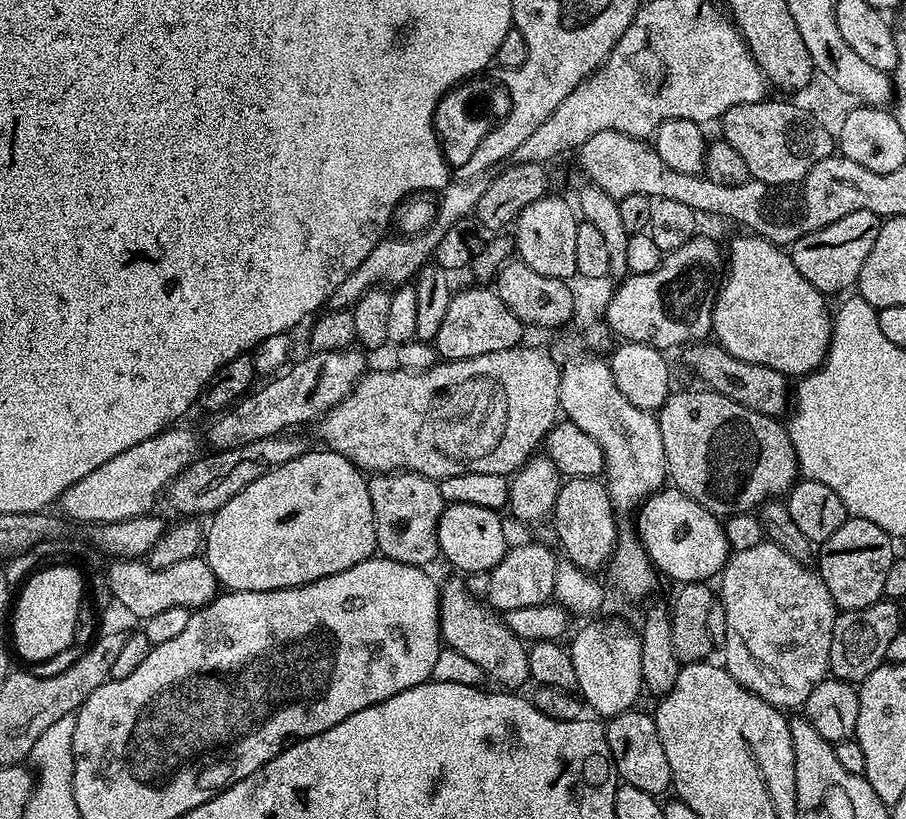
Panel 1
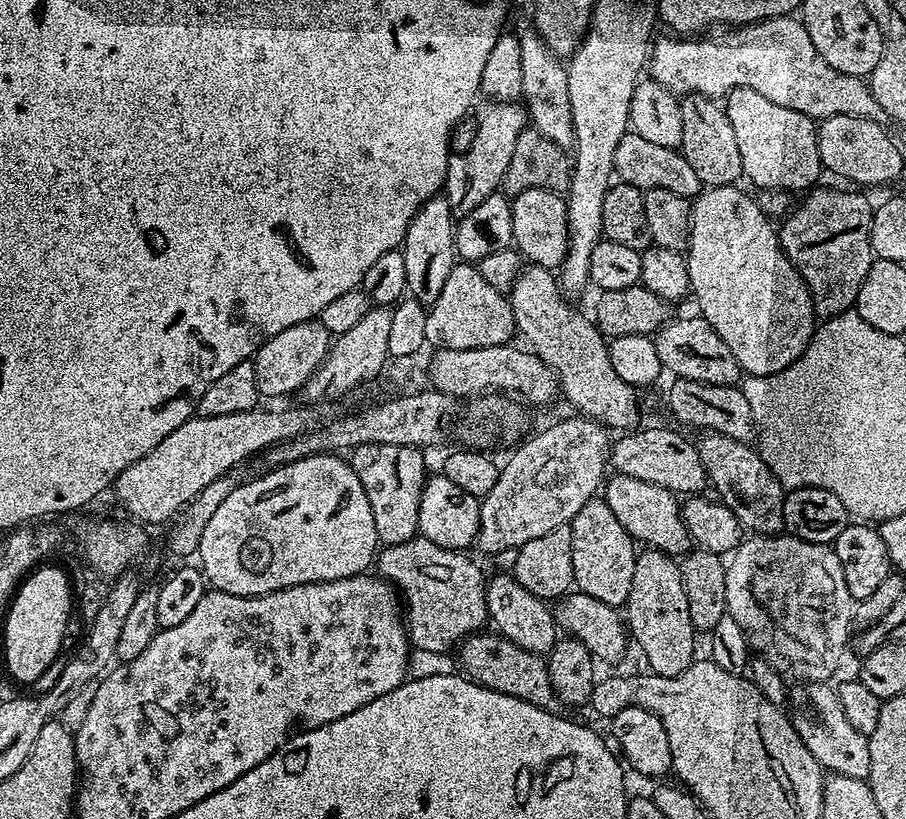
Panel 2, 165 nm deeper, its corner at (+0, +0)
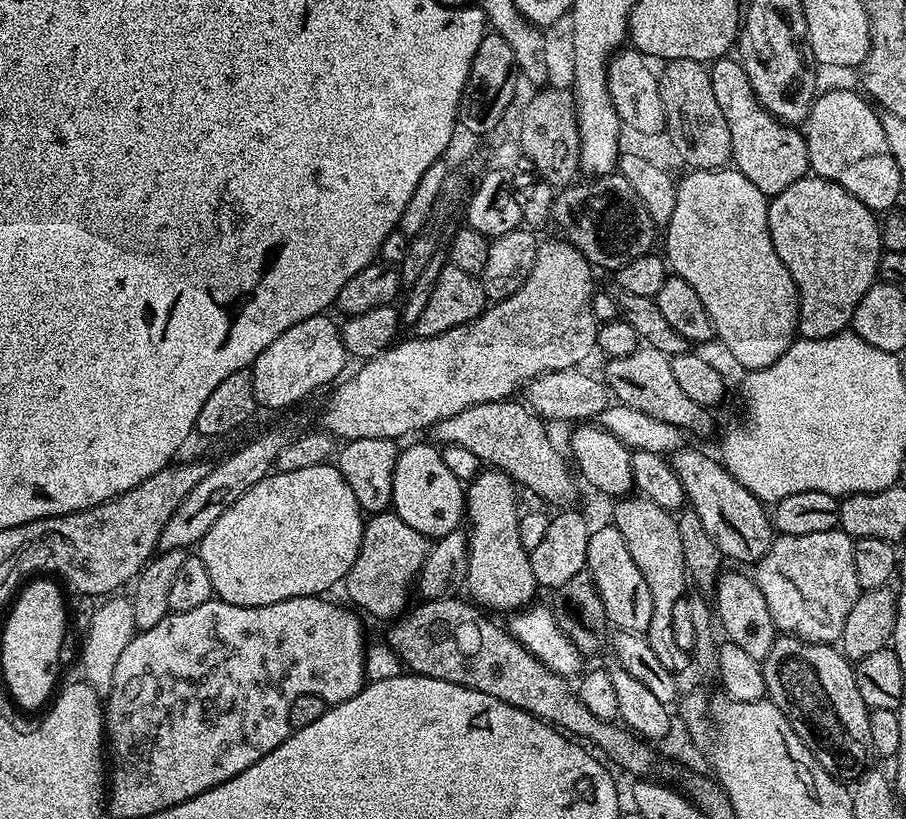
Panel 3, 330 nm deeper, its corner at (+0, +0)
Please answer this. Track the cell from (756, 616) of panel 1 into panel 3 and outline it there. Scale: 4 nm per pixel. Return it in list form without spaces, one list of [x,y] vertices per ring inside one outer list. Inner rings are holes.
[[[839,527],[818,534],[780,534],[773,539],[768,553],[755,565],[754,579],[766,598],[772,621],[781,633],[814,640],[818,644],[835,645],[839,641],[842,626],[846,626],[846,614],[850,614],[850,606],[854,606],[862,591],[858,586],[858,574],[854,574],[853,543],[853,537],[847,536]]]

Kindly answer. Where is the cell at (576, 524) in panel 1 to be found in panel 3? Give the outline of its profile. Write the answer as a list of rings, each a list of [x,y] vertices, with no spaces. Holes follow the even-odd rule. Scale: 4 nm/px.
[[[605,522],[597,532],[595,529],[589,535],[586,570],[592,575],[594,586],[602,598],[609,625],[622,632],[647,633],[653,610],[650,586],[646,578],[642,578],[642,570],[634,566],[634,558],[630,558],[630,550],[626,550],[626,542],[622,542],[622,534],[618,534],[615,524]]]

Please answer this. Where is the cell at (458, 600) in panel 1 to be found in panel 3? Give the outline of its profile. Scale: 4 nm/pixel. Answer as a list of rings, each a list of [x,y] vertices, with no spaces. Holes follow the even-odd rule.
[[[373,512],[364,521],[362,546],[358,550],[358,558],[354,558],[354,566],[350,566],[344,575],[342,588],[348,591],[349,598],[353,600],[351,603],[357,609],[365,608],[370,615],[383,622],[391,622],[409,607],[408,591],[411,588],[413,591],[414,581],[429,551],[429,537],[406,526],[395,512]]]

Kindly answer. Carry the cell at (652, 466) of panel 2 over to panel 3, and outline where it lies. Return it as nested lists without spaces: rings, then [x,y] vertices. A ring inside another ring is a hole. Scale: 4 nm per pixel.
[[[681,446],[671,453],[670,463],[676,477],[682,482],[687,503],[696,512],[706,528],[706,533],[730,561],[741,560],[755,565],[768,553],[774,539],[774,524],[767,507],[742,482],[738,482],[724,469],[715,455],[707,456],[696,448]]]

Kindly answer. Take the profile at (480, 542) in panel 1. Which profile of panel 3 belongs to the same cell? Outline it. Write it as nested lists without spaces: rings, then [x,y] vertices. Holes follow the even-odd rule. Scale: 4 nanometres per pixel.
[[[412,444],[397,455],[391,511],[418,534],[439,538],[461,527],[466,516],[466,488],[442,462],[440,448],[429,444]]]

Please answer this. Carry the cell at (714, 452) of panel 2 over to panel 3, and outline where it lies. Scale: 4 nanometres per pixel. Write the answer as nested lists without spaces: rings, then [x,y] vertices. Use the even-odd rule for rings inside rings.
[[[641,346],[622,358],[611,358],[607,363],[602,379],[619,403],[634,406],[634,410],[642,410],[642,414],[650,414],[650,418],[658,418],[658,422],[670,422],[670,426],[678,426],[688,434],[704,436],[711,430],[709,409],[694,402],[678,387],[670,370],[670,358],[662,354],[662,350]]]

